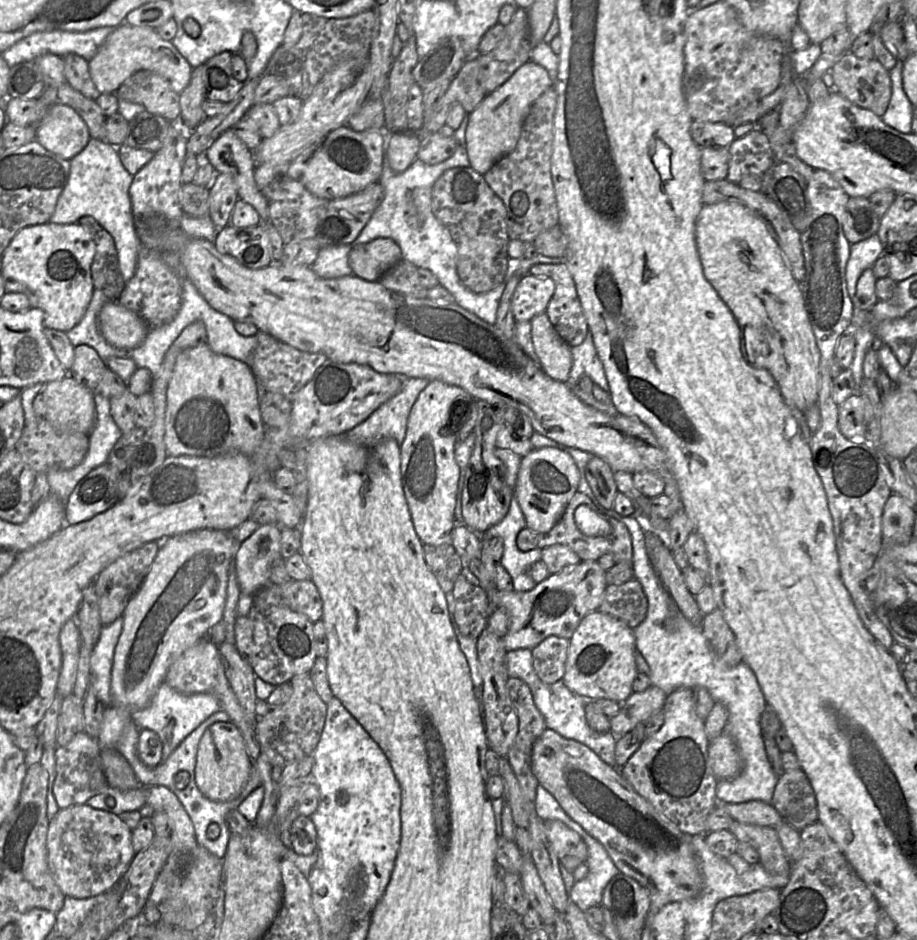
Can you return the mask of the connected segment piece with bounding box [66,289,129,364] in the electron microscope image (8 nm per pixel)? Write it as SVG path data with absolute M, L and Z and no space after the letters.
M94 289L90 303L82 319L66 334L70 342L76 347L88 345L92 347L105 362L112 357L127 358L129 350L117 348L109 344L103 337L98 323L98 316L103 305L109 299L101 290Z

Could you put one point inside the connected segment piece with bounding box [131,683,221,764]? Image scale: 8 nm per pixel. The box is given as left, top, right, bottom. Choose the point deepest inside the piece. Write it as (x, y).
(172, 715)

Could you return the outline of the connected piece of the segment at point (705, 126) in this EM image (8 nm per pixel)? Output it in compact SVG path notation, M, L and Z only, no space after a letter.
M693 122L690 134L700 148L728 148L736 139L733 127L725 123Z

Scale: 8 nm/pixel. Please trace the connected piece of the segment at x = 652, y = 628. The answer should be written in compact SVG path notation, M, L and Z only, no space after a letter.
M535 431L530 442L534 448L553 447L569 454L579 472L577 491L588 496L601 512L617 519L627 527L632 539L634 578L641 583L648 600L646 618L634 628L636 647L650 667L649 678L652 685L658 686L667 695L681 688L705 687L715 702L722 703L727 708L728 719L725 731L734 739L743 767L736 777L717 781L717 802L743 803L760 800L772 804L775 786L780 776L774 772L765 750L760 718L767 704L750 667L743 661L734 667L727 667L722 663L705 637L702 624L701 626L693 624L678 609L651 563L646 548L644 521L634 515L622 516L613 508L606 509L599 504L585 475L587 463L593 455L578 448L564 446Z

